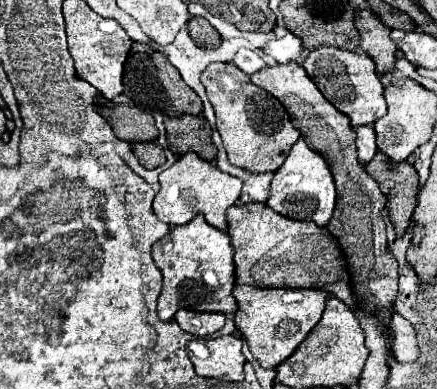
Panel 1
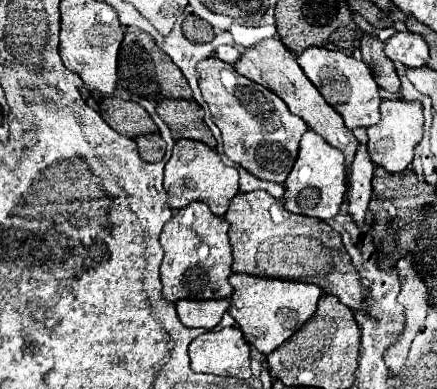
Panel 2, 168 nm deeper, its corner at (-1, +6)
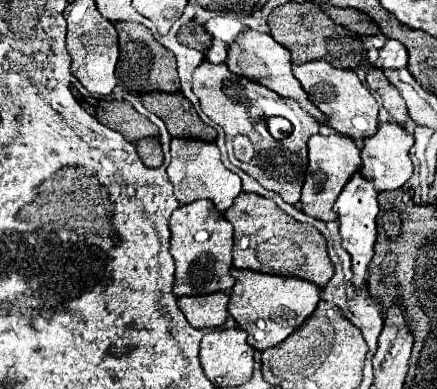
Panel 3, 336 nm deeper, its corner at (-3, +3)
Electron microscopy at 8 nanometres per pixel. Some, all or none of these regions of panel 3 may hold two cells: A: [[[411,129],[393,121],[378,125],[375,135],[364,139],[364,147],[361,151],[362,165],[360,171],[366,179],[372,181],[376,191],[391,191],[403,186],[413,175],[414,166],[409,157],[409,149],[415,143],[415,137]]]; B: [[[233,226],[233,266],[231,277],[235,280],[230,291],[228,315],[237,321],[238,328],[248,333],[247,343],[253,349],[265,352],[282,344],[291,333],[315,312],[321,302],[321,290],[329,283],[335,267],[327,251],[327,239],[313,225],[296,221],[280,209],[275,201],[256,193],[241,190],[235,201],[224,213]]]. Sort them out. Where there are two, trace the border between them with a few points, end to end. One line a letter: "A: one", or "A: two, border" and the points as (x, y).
A: one
B: two, border (234, 268), (248, 268), (268, 274), (305, 278), (310, 280), (320, 290)

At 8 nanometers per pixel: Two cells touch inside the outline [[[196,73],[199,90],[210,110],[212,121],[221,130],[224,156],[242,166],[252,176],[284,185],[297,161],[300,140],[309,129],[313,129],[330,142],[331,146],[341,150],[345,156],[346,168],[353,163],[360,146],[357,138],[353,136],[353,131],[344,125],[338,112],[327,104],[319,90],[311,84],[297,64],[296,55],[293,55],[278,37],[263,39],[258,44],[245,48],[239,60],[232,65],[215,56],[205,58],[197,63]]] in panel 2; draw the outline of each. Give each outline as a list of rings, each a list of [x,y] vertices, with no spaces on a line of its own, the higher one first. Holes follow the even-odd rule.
[[[278,37],[263,39],[258,44],[245,48],[241,52],[239,60],[232,65],[241,76],[245,76],[252,82],[265,86],[265,88],[277,94],[287,104],[291,113],[303,118],[309,129],[313,129],[327,142],[330,142],[331,146],[341,150],[345,156],[346,168],[351,166],[355,153],[360,146],[357,138],[353,136],[353,131],[344,125],[338,112],[327,104],[319,90],[311,84],[309,78],[301,71],[299,64],[297,64],[296,55],[293,55],[285,44],[278,40]]]
[[[211,56],[201,60],[196,65],[196,73],[199,90],[210,110],[212,121],[221,130],[223,148],[225,150],[224,156],[231,162],[242,166],[252,176],[284,185],[290,170],[293,169],[293,165],[297,161],[300,140],[309,130],[309,126],[307,126],[303,118],[291,113],[287,104],[277,94],[274,94],[265,86],[260,86],[249,80],[249,78],[241,76],[235,71],[233,65],[223,62],[220,58]]]

